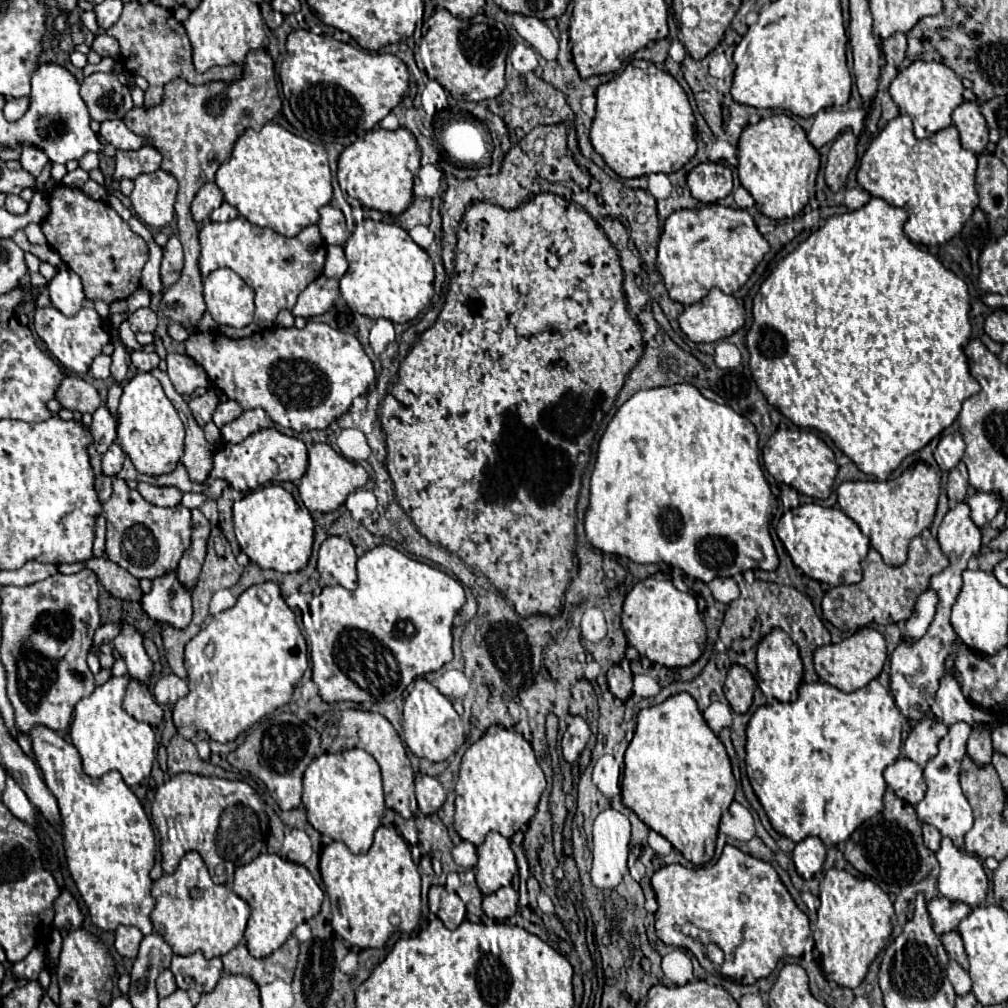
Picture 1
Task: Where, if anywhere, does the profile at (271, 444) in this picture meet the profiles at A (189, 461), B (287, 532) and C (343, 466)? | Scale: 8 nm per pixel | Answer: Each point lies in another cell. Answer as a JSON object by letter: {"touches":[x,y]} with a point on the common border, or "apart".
{"A":{"touches":[212,462]},"B":{"touches":[262,485]},"C":{"touches":[307,465]}}

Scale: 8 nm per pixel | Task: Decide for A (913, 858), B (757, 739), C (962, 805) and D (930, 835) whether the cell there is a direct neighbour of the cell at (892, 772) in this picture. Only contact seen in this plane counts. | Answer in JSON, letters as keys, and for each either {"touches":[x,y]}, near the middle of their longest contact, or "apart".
{"A":{"touches":[899,797]},"B":{"touches":[887,767]},"C":{"touches":[926,786]},"D":"apart"}

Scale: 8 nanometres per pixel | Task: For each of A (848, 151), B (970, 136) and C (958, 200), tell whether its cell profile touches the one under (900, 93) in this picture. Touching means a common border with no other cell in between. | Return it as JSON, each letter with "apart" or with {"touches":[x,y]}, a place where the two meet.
{"A":"apart","B":{"touches":[953,111]},"C":{"touches":[913,129]}}

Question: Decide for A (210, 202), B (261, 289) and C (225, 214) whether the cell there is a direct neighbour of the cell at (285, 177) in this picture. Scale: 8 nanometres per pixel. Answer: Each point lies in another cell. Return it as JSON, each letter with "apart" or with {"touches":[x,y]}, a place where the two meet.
{"A":{"touches":[220,190]},"B":{"touches":[274,230]},"C":{"touches":[232,206]}}

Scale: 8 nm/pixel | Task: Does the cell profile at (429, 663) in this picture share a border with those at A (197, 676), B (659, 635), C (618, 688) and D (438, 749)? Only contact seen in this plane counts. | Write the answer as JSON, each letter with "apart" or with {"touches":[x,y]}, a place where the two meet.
{"A":{"touches":[308,651]},"B":"apart","C":"apart","D":{"touches":[411,684]}}

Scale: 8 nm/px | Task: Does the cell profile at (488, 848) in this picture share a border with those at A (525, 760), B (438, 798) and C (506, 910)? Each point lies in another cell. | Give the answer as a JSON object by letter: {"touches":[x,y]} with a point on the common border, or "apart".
{"A":{"touches":[490,832]},"B":"apart","C":{"touches":[496,890]}}

